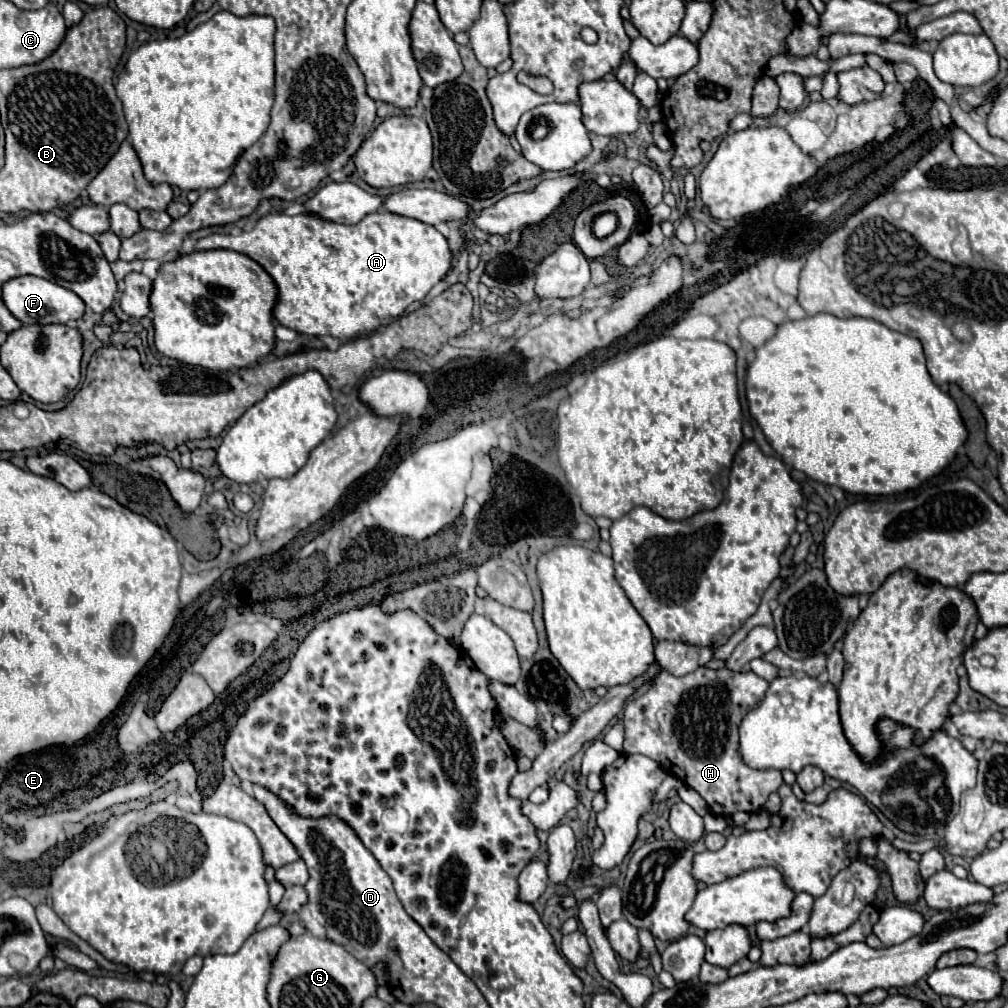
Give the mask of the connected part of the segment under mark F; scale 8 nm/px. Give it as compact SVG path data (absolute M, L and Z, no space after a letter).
M39 276L11 278L9 282L3 284L1 300L21 324L67 324L71 320L79 320L85 312L83 300L75 292L61 288Z

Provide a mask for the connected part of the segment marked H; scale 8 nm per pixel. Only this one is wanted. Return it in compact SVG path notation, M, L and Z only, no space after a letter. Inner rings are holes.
M701 666L679 678L663 670L649 690L629 700L623 710L625 754L643 754L667 766L671 776L681 778L705 798L711 814L729 818L739 810L755 812L771 792L779 790L783 778L779 770L755 770L743 762L737 728L743 716L761 704L767 688L767 680L751 670L733 672ZM713 694L719 696L717 702L711 702Z

